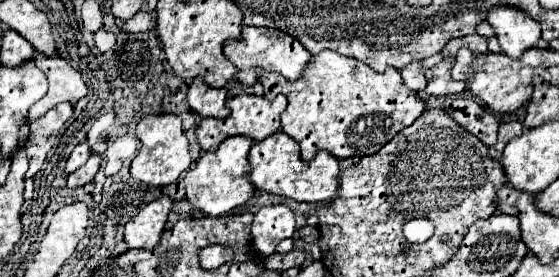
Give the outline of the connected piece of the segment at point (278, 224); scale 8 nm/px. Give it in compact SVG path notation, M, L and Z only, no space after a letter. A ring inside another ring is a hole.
M285 204L265 206L255 214L251 234L255 250L263 256L271 256L281 240L295 234L295 216Z

